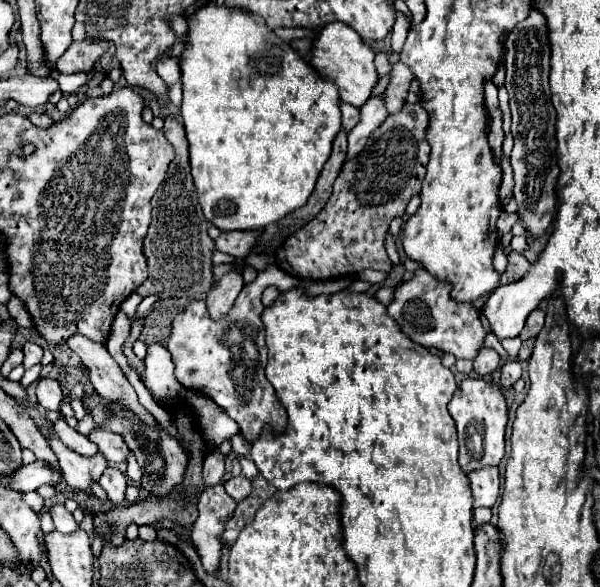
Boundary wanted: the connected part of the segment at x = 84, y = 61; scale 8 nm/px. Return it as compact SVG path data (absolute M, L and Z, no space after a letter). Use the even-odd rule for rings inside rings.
M99 39L99 43L87 43L87 41L73 41L69 49L63 53L63 57L57 63L59 73L89 73L95 65L95 61L107 51L109 41Z

